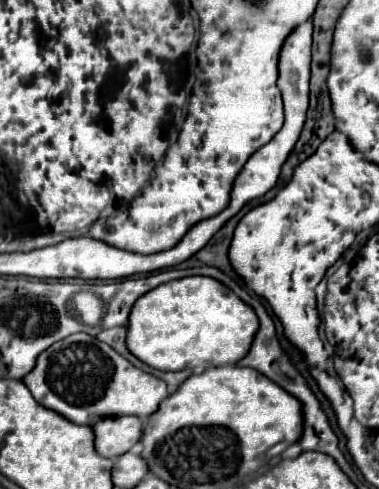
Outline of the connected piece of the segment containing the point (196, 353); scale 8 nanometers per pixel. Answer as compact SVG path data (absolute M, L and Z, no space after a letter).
M185 277L145 293L133 305L127 327L129 351L161 371L235 365L243 359L259 329L255 311L213 277Z

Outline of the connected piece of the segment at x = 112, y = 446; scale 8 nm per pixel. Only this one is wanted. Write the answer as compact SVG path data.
M117 417L117 419L101 419L95 427L95 449L103 457L119 457L127 453L143 435L141 419Z

